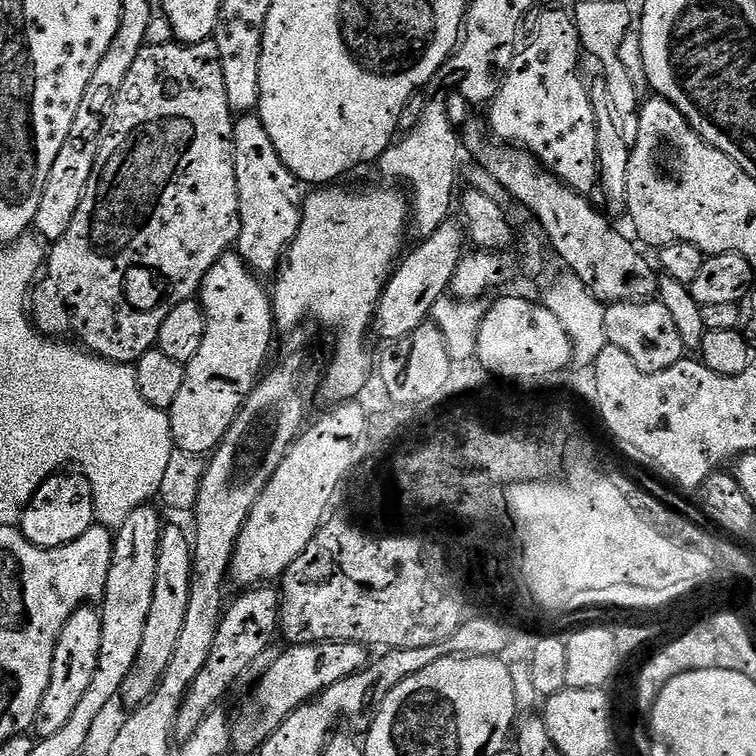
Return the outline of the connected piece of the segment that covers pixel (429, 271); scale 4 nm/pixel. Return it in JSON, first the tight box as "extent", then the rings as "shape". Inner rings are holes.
{"extent":[374,222,466,342],"shape":[[[449,222],[438,226],[434,234],[423,237],[419,243],[412,253],[409,251],[397,263],[395,272],[388,279],[388,285],[380,295],[374,332],[375,335],[377,332],[382,339],[388,340],[384,342],[406,338],[406,334],[418,330],[418,326],[425,324],[431,317],[434,304],[444,298],[452,287],[452,279],[460,265],[460,257],[466,252],[466,233],[459,223]]]}

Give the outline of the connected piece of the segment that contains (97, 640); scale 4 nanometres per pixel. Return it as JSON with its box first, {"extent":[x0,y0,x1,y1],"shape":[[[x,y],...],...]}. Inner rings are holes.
{"extent":[34,606,102,738],"shape":[[[82,606],[66,622],[62,634],[58,638],[58,646],[54,650],[54,664],[50,666],[50,682],[46,686],[46,692],[42,694],[42,702],[38,702],[38,714],[34,725],[35,735],[39,738],[51,738],[66,721],[74,714],[78,701],[86,694],[90,682],[94,678],[94,669],[98,667],[98,649],[102,646],[102,622],[99,611],[92,606]]]}

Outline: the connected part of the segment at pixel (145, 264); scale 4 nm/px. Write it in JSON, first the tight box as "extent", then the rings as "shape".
{"extent":[30,39,240,365],"shape":[[[215,39],[203,40],[197,44],[145,44],[138,58],[134,58],[134,66],[130,66],[130,74],[126,74],[122,90],[118,90],[118,102],[114,102],[114,114],[108,126],[108,135],[98,150],[98,158],[90,174],[86,194],[82,194],[82,206],[78,206],[78,214],[74,214],[70,230],[66,230],[66,234],[62,234],[62,238],[58,238],[51,245],[42,275],[30,293],[30,319],[41,336],[71,338],[85,352],[91,352],[92,355],[112,364],[135,365],[136,361],[142,358],[142,354],[156,347],[158,330],[162,330],[162,322],[166,322],[170,310],[174,310],[174,306],[182,302],[193,299],[199,293],[200,283],[206,278],[210,266],[214,266],[218,258],[229,255],[231,248],[228,247],[231,244],[233,247],[240,239],[238,178],[232,153],[233,123],[234,113],[226,98],[226,78],[222,78],[222,62]]]}

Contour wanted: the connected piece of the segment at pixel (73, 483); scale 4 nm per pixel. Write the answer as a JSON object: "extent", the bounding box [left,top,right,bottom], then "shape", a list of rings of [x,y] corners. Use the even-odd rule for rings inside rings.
{"extent":[18,474,98,548],"shape":[[[83,474],[50,476],[30,498],[30,502],[20,514],[18,527],[20,533],[34,546],[39,548],[57,548],[74,542],[74,538],[82,538],[86,530],[94,526],[98,513],[94,510],[92,487]]]}

